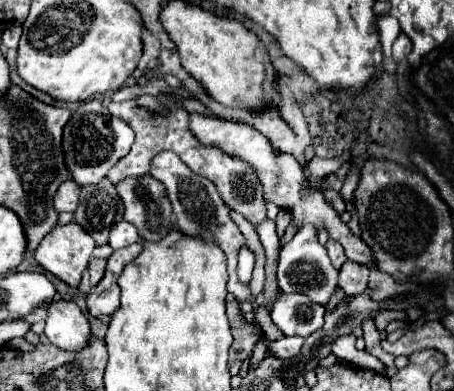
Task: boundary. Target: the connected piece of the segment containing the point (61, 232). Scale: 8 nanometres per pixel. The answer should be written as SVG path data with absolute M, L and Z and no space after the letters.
M77 222L55 226L35 250L35 260L69 286L79 286L81 274L91 260L95 240Z

